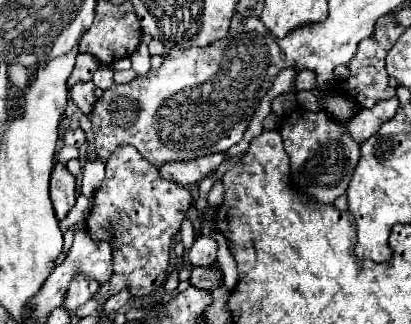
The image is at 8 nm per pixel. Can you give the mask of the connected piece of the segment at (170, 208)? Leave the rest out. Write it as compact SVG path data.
M119 146L107 160L107 176L93 194L93 208L85 218L85 228L95 242L109 242L113 250L113 276L99 286L93 300L105 302L127 288L133 298L149 296L167 278L169 248L191 206L187 188L163 180L153 164L147 164L133 146Z

